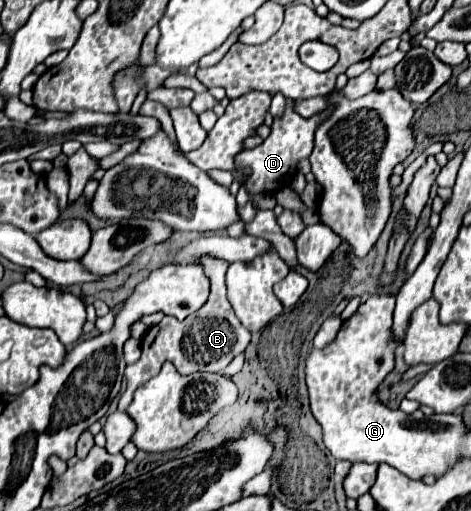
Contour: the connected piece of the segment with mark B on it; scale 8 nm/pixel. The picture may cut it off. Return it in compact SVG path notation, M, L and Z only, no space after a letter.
M204 259L204 263L200 263L200 265L206 267L206 275L212 283L212 291L210 291L206 305L200 307L200 311L196 311L194 315L188 315L188 319L184 319L182 323L172 317L164 317L158 323L158 327L152 327L144 335L142 357L134 365L126 367L128 387L120 397L120 403L118 403L120 411L124 411L128 407L128 403L132 401L132 393L140 385L144 385L148 379L152 379L154 375L160 373L164 361L170 361L180 375L222 373L228 367L228 363L248 347L250 333L236 319L236 315L226 299L226 283L218 283L218 279L222 279L226 275L228 263L224 263L220 259Z

